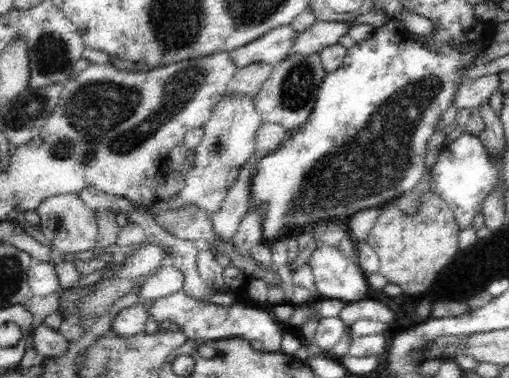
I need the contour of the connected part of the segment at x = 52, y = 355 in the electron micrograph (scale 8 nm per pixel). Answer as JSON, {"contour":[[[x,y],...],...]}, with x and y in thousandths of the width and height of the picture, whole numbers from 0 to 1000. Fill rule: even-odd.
{"contour":[[[84,852],[65,865],[61,884],[77,952],[114,952],[128,944],[136,926],[136,902],[116,876],[90,865]]]}

